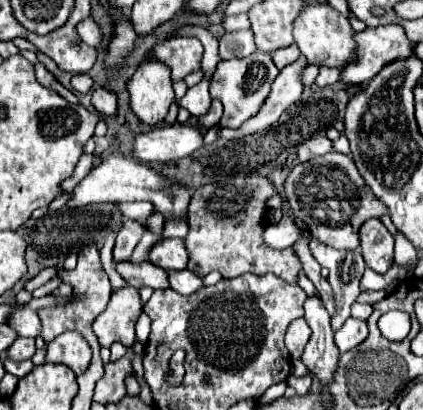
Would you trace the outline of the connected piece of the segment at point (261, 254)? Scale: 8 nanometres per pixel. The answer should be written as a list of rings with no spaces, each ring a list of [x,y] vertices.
[[[253,174],[199,186],[189,204],[189,234],[185,238],[189,248],[189,270],[201,278],[213,270],[217,270],[223,278],[235,278],[245,272],[273,272],[287,284],[297,284],[301,262],[295,250],[269,248],[261,236],[269,214],[267,200],[277,194],[279,190],[271,178]]]

